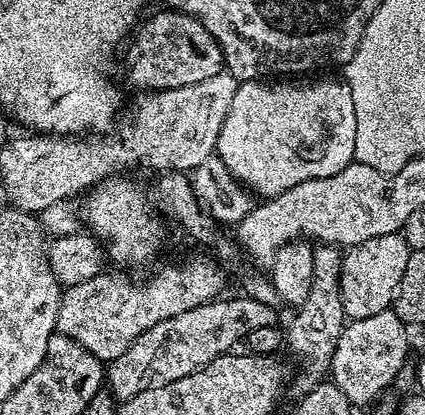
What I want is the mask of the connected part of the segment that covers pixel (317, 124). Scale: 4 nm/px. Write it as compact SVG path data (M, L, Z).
M321 78L318 82L305 82L309 80L258 80L256 82L243 82L238 85L235 97L231 100L231 108L227 108L227 120L223 120L223 128L219 128L216 155L227 164L227 168L239 181L242 182L254 195L262 199L273 198L287 188L295 188L295 184L303 184L303 180L312 178L326 178L335 176L335 172L343 172L349 163L354 161L355 152L355 100L351 96L351 88L343 80L337 82L333 78Z

